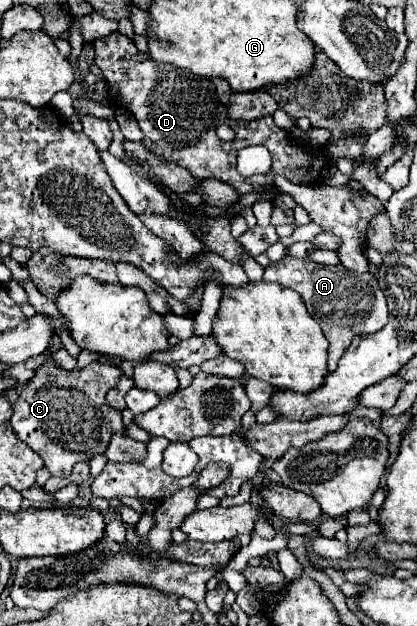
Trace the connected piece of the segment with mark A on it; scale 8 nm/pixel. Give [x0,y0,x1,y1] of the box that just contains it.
[264,256,388,372]

